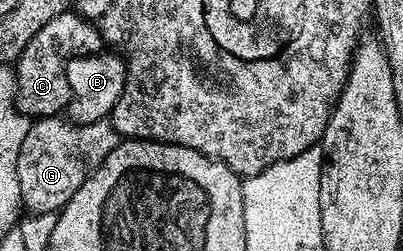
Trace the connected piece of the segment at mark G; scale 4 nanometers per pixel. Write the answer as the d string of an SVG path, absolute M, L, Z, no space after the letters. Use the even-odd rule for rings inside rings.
M61 115L34 120L27 131L27 139L23 139L23 147L19 147L17 160L22 206L30 214L56 214L118 143L119 134L108 120L86 125L77 125Z

